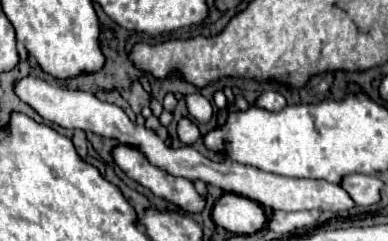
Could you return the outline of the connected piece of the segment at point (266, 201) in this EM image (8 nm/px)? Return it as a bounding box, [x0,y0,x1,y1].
[16,76,356,212]

